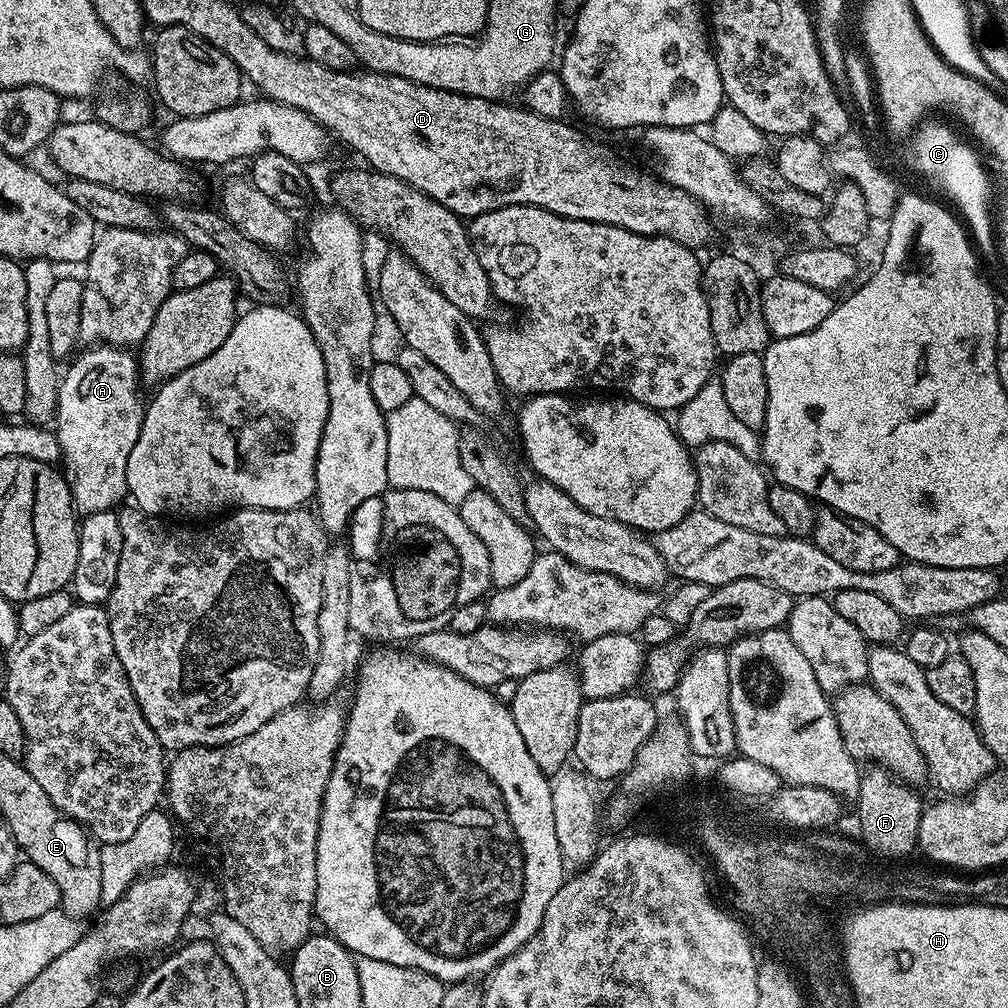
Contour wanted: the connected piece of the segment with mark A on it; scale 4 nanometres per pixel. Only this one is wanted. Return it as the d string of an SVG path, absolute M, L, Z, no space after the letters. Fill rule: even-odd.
M101 344L84 351L88 352L81 351L71 361L73 364L69 366L68 373L65 371L60 380L54 431L60 443L62 468L66 473L68 485L72 487L72 503L75 504L77 513L89 516L95 512L115 509L121 503L119 500L128 496L126 462L142 430L146 400L145 397L140 397L139 392L139 388L142 388L140 365L129 349Z

